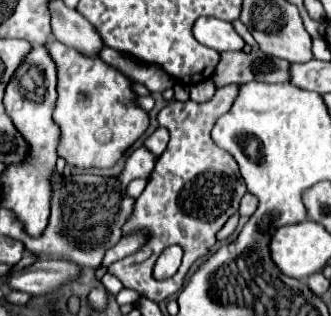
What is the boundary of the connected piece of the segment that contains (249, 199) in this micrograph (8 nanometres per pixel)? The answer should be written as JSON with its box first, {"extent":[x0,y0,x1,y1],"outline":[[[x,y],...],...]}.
{"extent":[239,194,257,218],"outline":[[[245,194],[243,196],[243,200],[241,200],[241,206],[239,206],[239,214],[241,216],[245,216],[245,218],[249,218],[253,212],[257,210],[257,198],[253,196],[253,194]]]}

